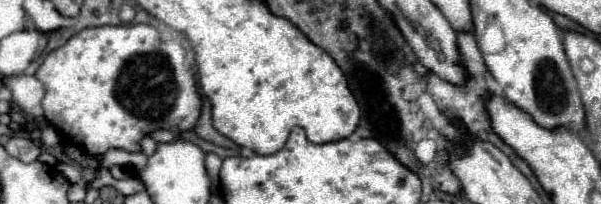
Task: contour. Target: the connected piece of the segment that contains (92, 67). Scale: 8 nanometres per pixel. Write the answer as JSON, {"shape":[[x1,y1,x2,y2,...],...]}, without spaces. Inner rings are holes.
{"shape":[[104,25,104,27,82,29,66,45,62,45,56,51,52,51,52,53,46,55,44,63,36,71,36,77,46,87,46,95,42,99,42,109,44,109,44,117,48,119,48,123,54,125,62,135,66,135,74,145,78,145,80,149,84,149,90,157,100,157,108,149,124,149,128,153,138,153,138,151,142,151,140,141,142,141,144,135,150,135,152,131,158,131,158,129,168,129,172,133,192,131,196,127,196,123,198,123,200,113,202,113,202,97,198,93,194,71,186,63,186,49,184,49,184,45,180,41,176,41,176,39,162,39,162,35,152,25,114,25,114,27]]}

